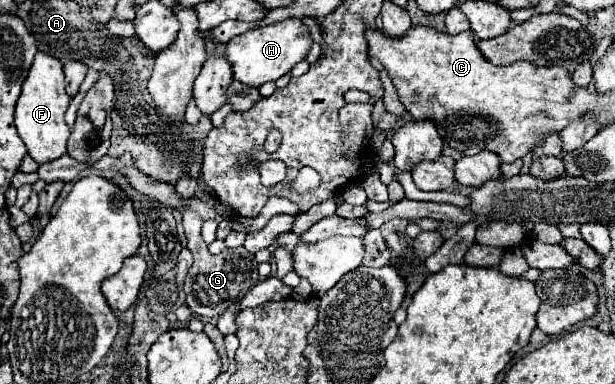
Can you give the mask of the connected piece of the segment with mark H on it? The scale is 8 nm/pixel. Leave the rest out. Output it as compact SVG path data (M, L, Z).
M289 18L265 28L255 28L249 30L237 38L231 38L227 42L227 50L225 50L225 58L233 68L233 80L247 84L251 88L259 88L265 82L275 82L277 78L281 78L283 74L291 72L291 68L305 60L307 52L311 48L311 34L305 28L305 24L297 18Z

